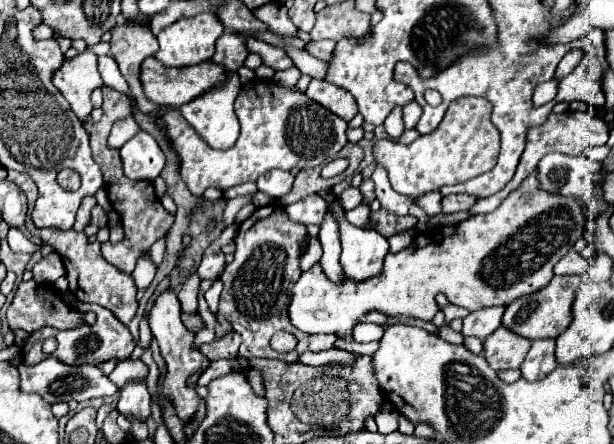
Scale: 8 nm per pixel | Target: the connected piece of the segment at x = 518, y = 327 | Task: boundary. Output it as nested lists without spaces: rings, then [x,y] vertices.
[[[554,276],[548,286],[534,294],[526,294],[516,298],[506,306],[506,312],[502,316],[502,324],[528,338],[528,340],[538,340],[538,338],[558,338],[570,324],[572,320],[572,302],[576,288],[580,286],[580,276]]]

